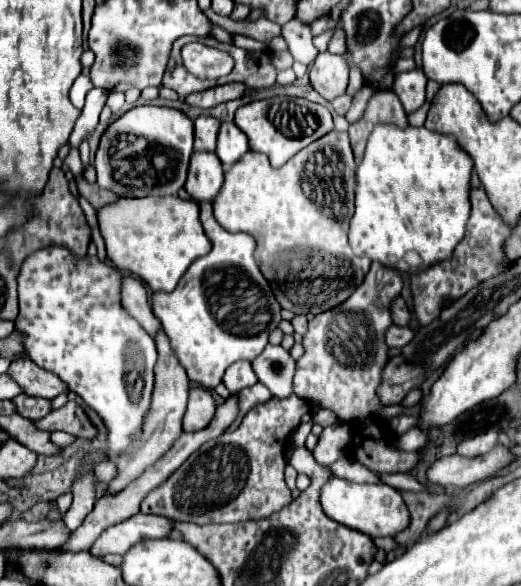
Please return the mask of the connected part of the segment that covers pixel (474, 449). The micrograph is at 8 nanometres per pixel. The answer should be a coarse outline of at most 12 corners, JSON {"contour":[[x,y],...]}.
{"contour":[[499,432],[463,440],[457,454],[473,458],[491,452],[499,444]]}

